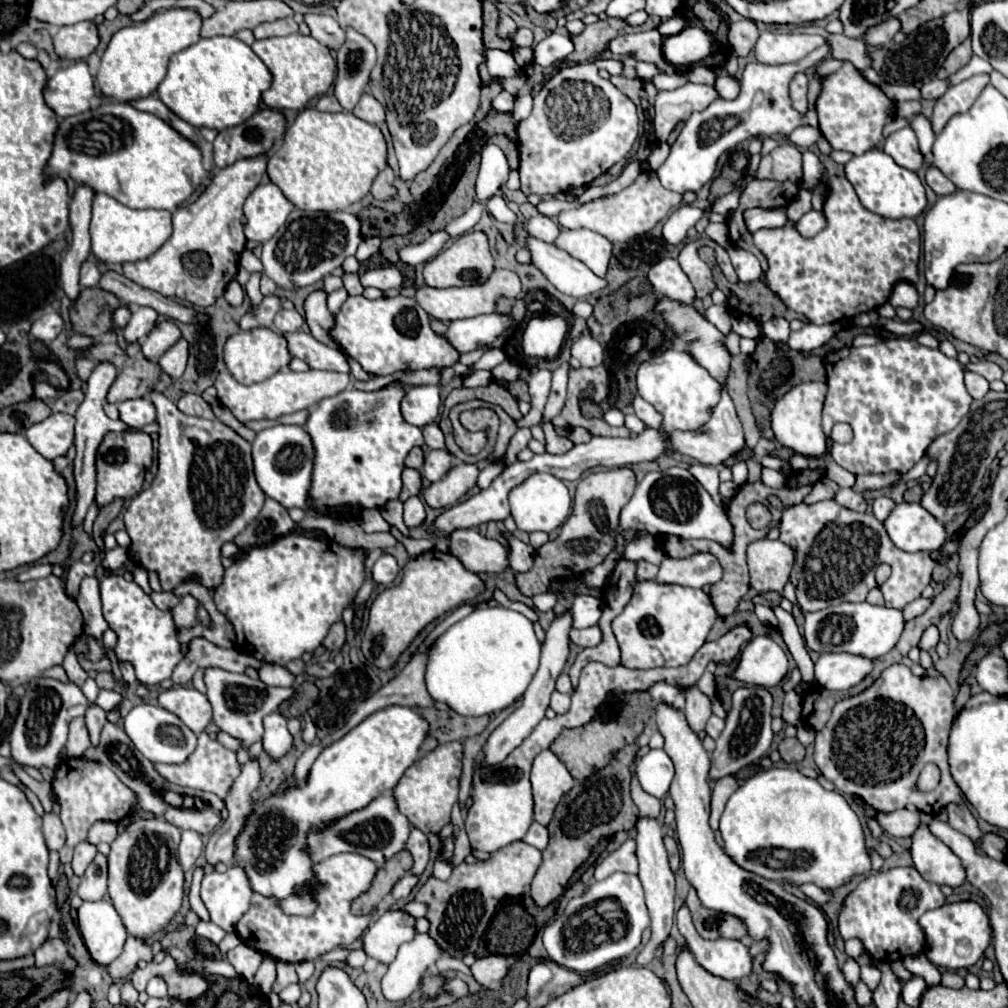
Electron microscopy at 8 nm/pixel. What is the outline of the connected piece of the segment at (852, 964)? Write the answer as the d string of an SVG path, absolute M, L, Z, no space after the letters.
M848 958L842 972L844 972L844 978L848 980L848 984L852 984L852 988L856 988L856 984L860 982L860 966L856 964L856 960Z

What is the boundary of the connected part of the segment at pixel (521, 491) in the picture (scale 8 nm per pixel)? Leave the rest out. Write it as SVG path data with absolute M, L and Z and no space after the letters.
M546 472L532 474L528 480L518 484L516 488L512 488L508 502L510 502L512 518L514 518L516 526L528 534L530 532L554 532L570 516L570 506L572 506L572 498L570 498L568 488L564 486L564 482Z

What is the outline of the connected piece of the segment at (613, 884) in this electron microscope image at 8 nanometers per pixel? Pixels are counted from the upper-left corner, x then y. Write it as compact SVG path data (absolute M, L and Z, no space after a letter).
M616 872L602 882L594 882L584 896L570 900L564 914L544 926L542 940L552 962L574 972L590 972L608 962L626 958L634 948L638 948L648 924L650 916L644 904L640 878Z

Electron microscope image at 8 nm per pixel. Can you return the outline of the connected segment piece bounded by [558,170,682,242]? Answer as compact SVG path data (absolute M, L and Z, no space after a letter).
M642 170L640 176L622 192L614 196L604 196L592 202L586 202L580 208L570 208L558 214L558 222L562 228L588 228L602 236L606 236L610 242L624 242L632 236L642 236L644 232L650 232L672 208L678 208L682 204L682 196L666 190L654 170Z

